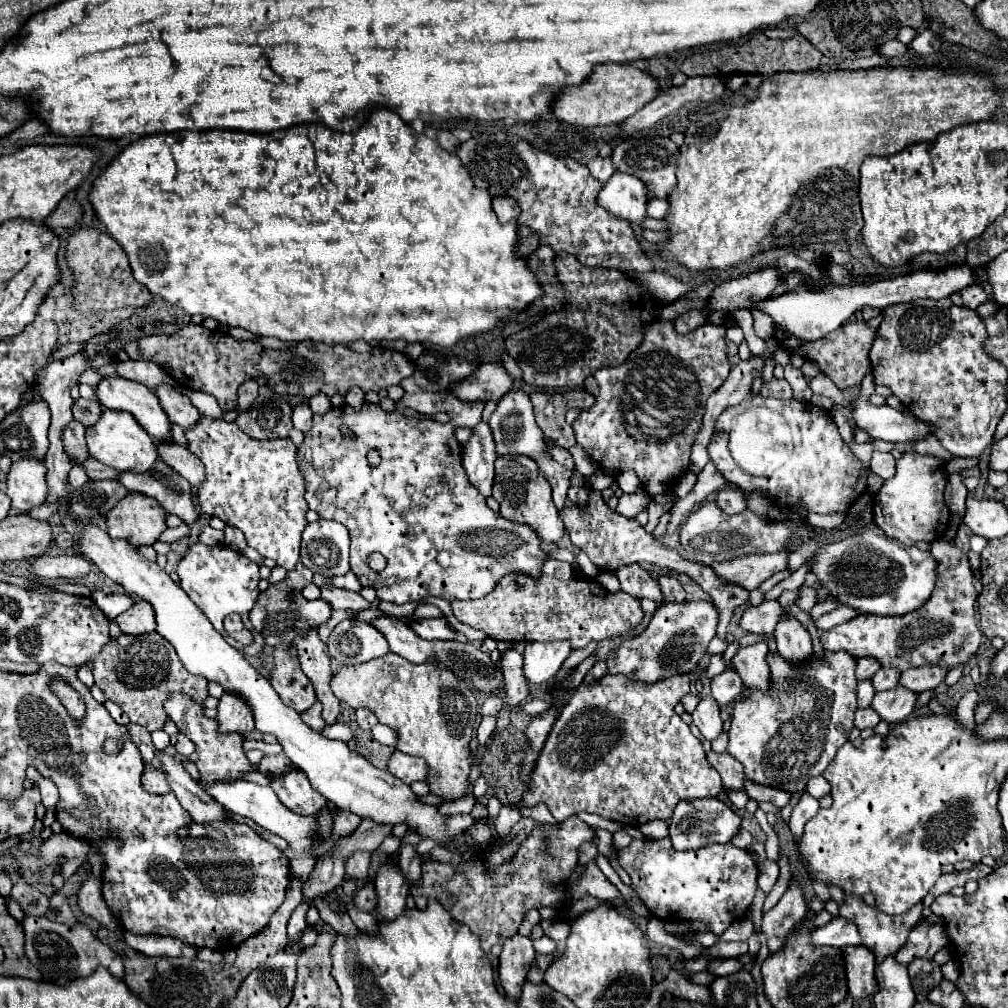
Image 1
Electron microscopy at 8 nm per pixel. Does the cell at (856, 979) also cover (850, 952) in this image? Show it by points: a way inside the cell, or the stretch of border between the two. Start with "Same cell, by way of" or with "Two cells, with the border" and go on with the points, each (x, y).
Same cell, by way of (857, 966)

